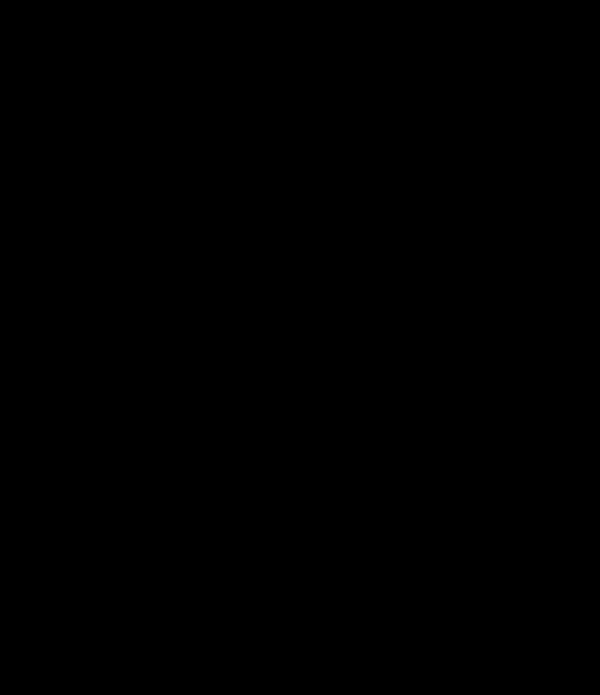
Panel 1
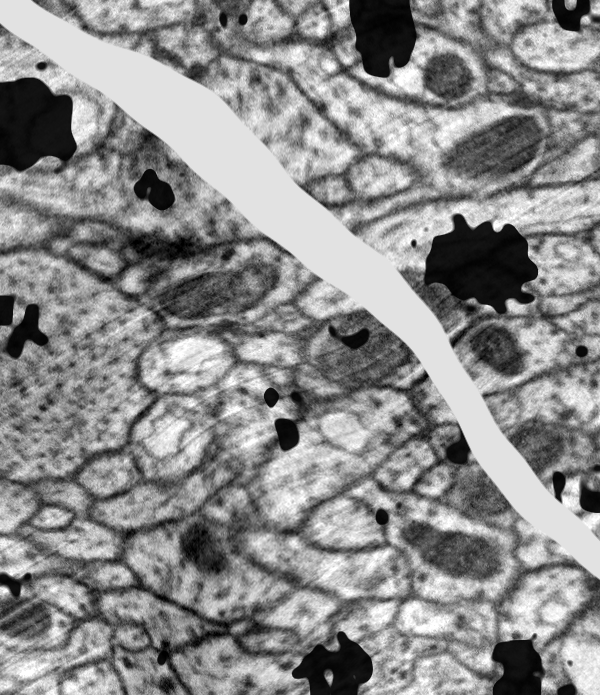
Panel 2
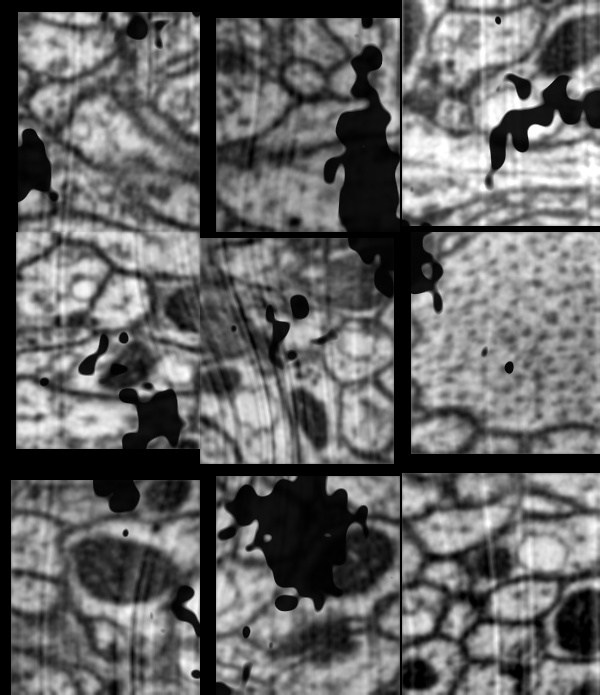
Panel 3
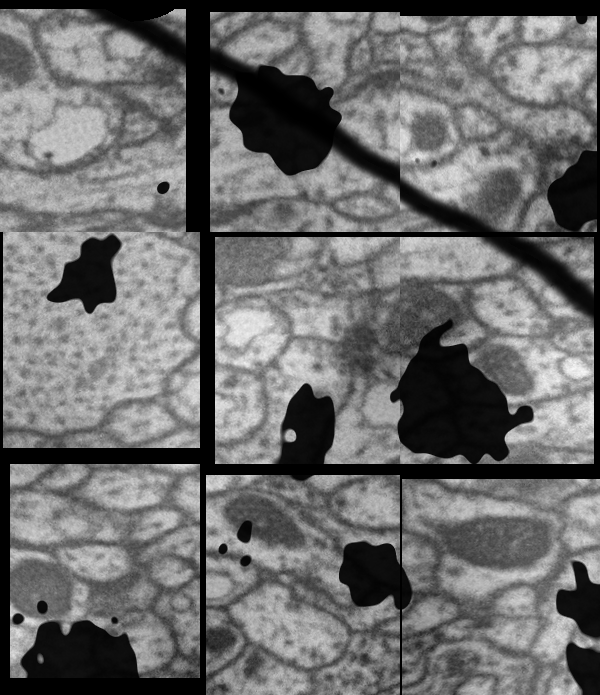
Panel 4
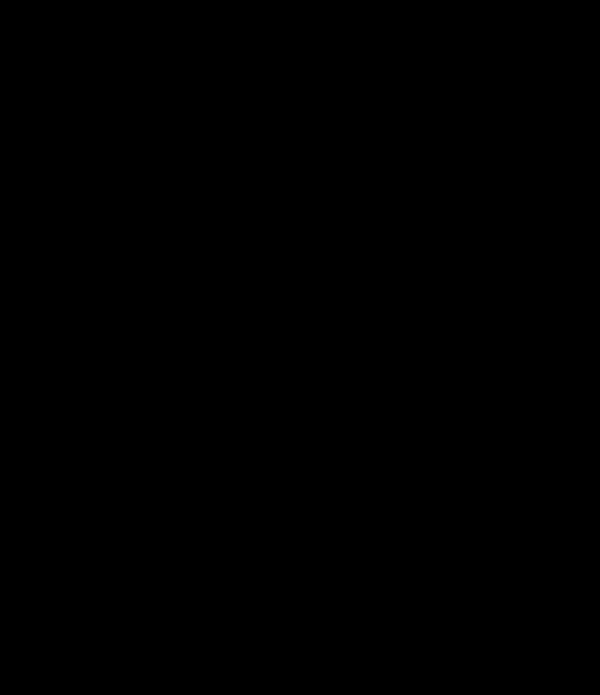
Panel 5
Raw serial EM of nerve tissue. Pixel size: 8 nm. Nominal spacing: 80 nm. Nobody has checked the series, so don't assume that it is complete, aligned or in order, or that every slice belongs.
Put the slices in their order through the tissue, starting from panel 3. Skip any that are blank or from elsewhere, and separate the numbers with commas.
3, 4, 2

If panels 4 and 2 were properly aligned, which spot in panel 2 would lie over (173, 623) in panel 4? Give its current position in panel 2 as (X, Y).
(131, 681)

